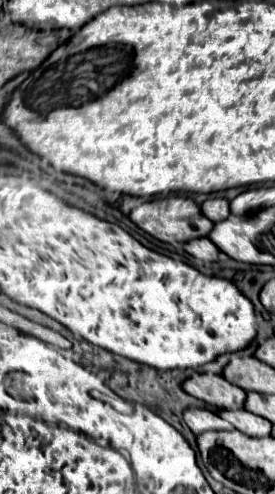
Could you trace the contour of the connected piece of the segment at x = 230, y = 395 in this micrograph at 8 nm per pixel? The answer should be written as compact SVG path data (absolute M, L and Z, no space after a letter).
M202 375L200 379L186 379L186 393L214 405L218 409L240 409L244 407L244 391L228 383L222 375Z

